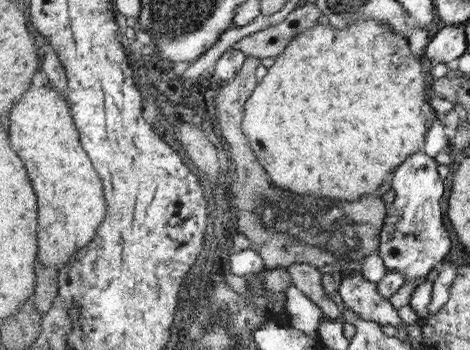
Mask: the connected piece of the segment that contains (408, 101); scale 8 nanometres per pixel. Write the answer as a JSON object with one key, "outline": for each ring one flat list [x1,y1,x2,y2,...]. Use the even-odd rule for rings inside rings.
{"outline":[[358,19,344,29,318,23,296,35,286,45,285,51,275,57,275,62,269,67,267,74,258,80,256,90,250,94,248,102,245,103,242,128,245,129,246,136,249,137,250,144,253,145,254,152,264,165,265,171,273,183,282,187,282,190,288,188,288,190,302,195,310,194,342,201,356,201,364,195,378,195,382,184,386,184,386,180,390,180,390,172,398,170,398,167,407,158,410,158,415,152,422,151,425,147,424,138,428,138,429,130,427,114,422,112,422,108,426,104,426,90,432,90,430,66,428,60,424,60,423,56,416,58,408,39,398,35,388,23,380,23,374,19]]}

